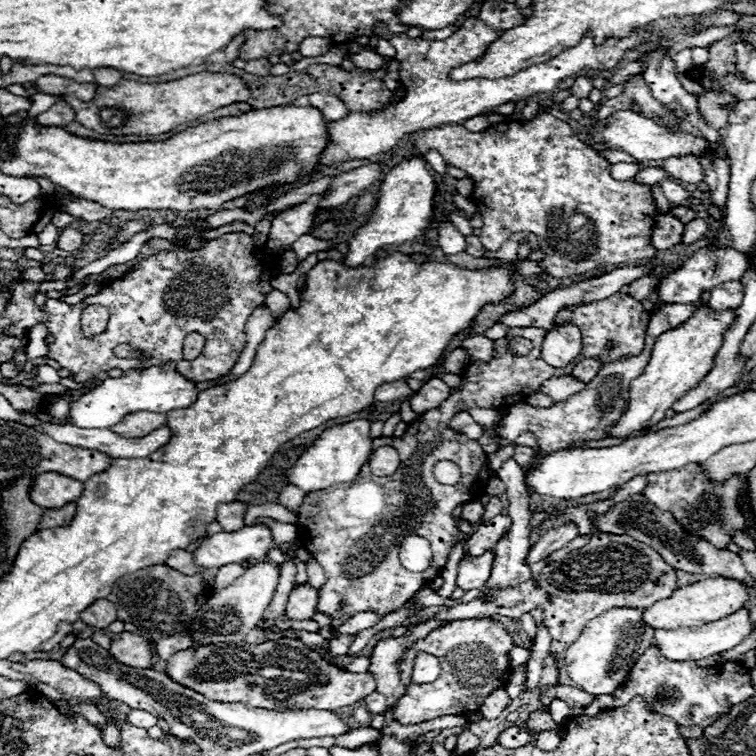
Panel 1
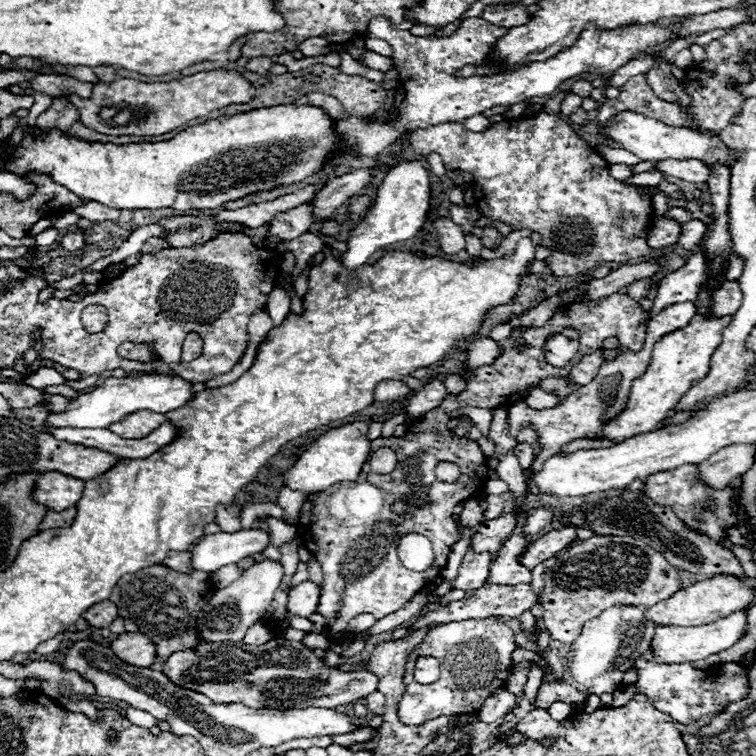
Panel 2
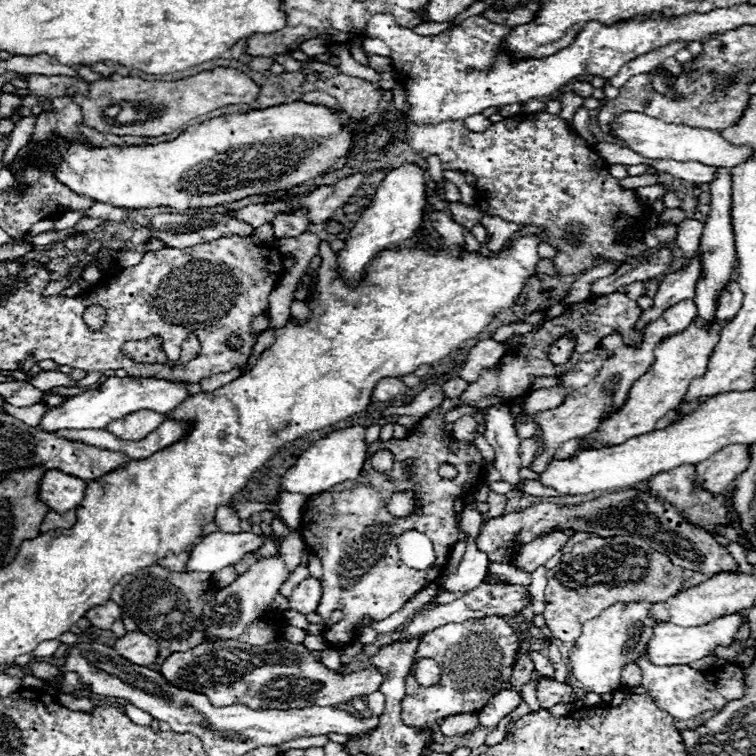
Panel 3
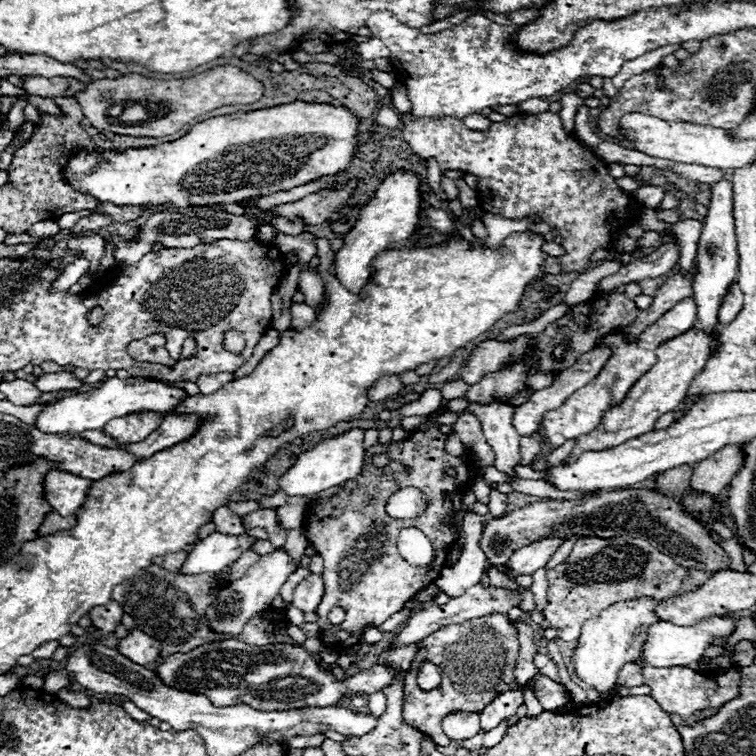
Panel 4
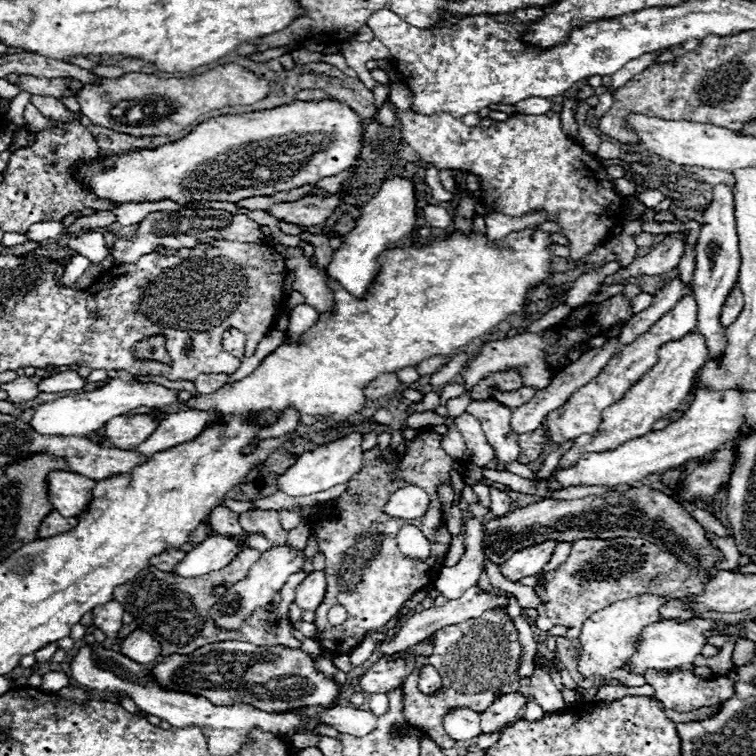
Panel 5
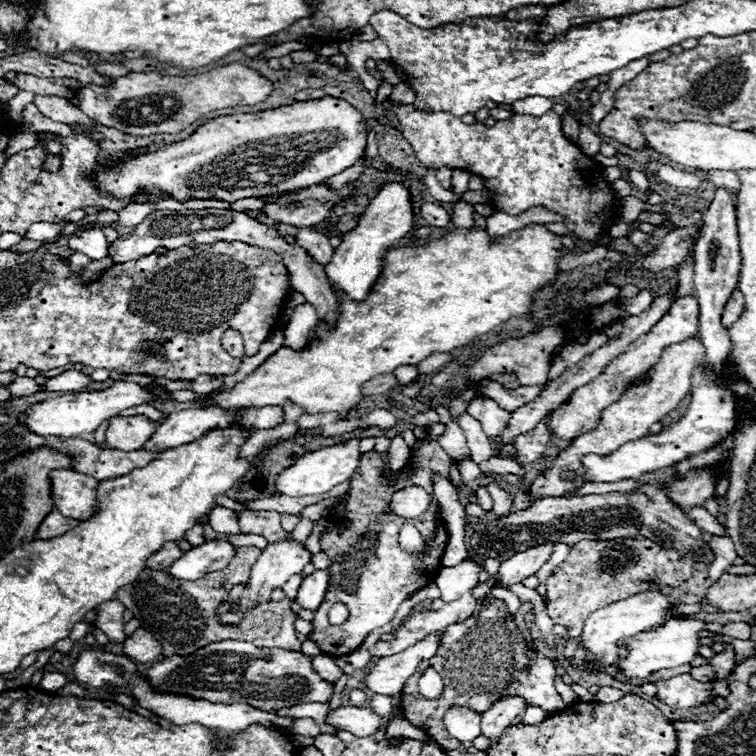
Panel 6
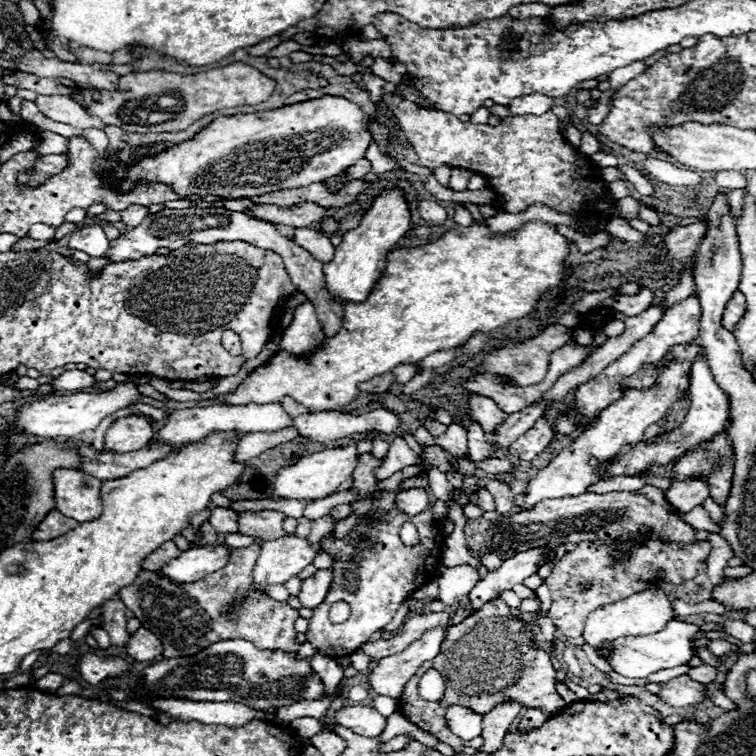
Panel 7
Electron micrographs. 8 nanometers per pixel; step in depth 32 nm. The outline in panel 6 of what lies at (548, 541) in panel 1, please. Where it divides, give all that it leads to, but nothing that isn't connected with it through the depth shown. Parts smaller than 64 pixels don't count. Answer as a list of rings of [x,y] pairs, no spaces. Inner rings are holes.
[[[540,544],[536,548],[516,552],[516,556],[512,556],[504,564],[500,564],[500,572],[498,572],[500,578],[506,584],[516,584],[516,582],[522,582],[524,578],[536,574],[550,560],[552,546],[554,544]]]

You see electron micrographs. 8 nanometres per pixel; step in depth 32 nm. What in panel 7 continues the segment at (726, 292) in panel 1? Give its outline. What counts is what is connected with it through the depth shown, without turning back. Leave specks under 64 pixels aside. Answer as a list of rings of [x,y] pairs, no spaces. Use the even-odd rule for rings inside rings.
[[[738,290],[732,294],[732,298],[728,300],[726,308],[724,308],[724,316],[722,316],[722,324],[724,328],[732,330],[740,318],[744,316],[744,310],[746,310],[746,300],[744,300],[744,294],[740,294]]]

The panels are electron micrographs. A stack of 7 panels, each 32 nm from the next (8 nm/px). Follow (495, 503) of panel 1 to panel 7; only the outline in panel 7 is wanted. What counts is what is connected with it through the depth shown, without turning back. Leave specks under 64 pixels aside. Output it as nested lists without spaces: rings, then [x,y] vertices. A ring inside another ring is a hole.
[[[490,480],[486,484],[486,490],[494,496],[494,502],[496,502],[496,512],[498,514],[508,514],[512,510],[512,504],[514,504],[514,494],[510,492],[510,486],[502,480]]]

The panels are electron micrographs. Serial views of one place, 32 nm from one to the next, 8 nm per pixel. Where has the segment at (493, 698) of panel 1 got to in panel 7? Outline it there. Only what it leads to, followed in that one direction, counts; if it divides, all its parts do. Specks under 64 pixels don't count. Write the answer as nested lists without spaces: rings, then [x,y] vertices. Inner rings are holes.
[[[506,700],[498,706],[494,706],[488,714],[482,716],[482,736],[484,736],[484,746],[478,752],[490,754],[492,750],[500,748],[504,734],[512,726],[514,718],[520,716],[524,706],[516,700]]]

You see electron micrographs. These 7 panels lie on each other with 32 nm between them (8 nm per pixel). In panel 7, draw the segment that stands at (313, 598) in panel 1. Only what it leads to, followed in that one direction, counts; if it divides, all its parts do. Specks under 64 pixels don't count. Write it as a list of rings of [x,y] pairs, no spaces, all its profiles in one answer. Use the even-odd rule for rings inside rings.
[[[332,570],[328,572],[316,572],[314,576],[302,580],[302,588],[298,592],[298,600],[304,608],[314,610],[316,606],[322,604],[330,590],[330,580],[332,580]]]

